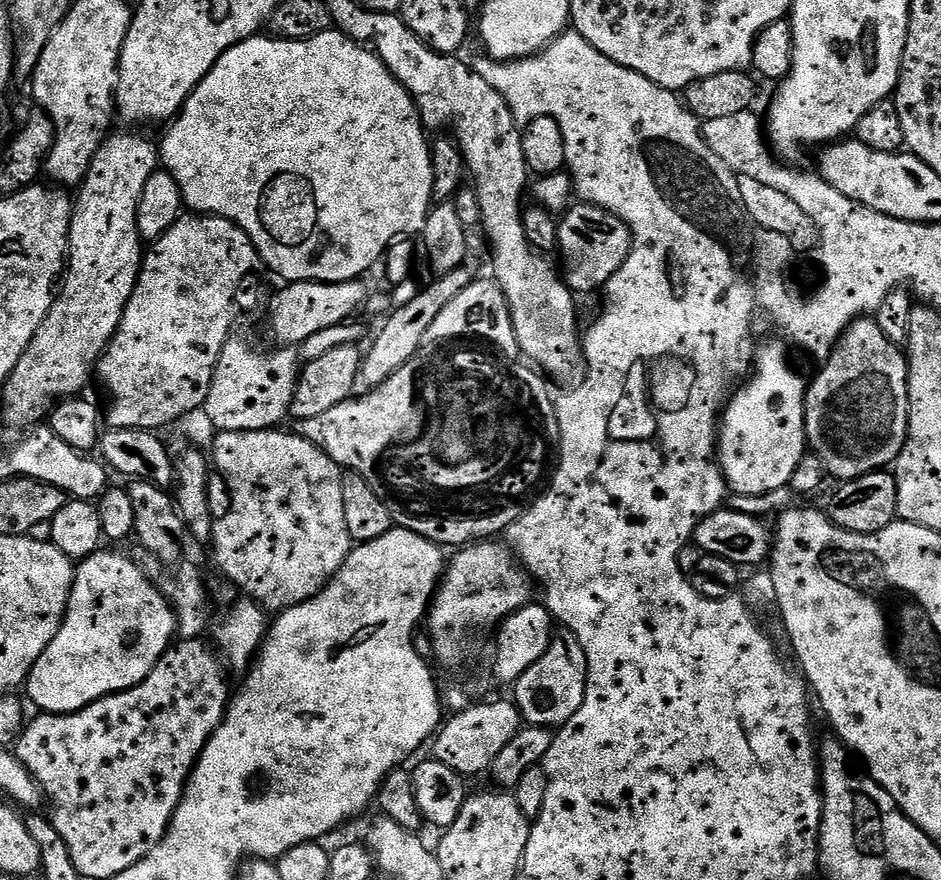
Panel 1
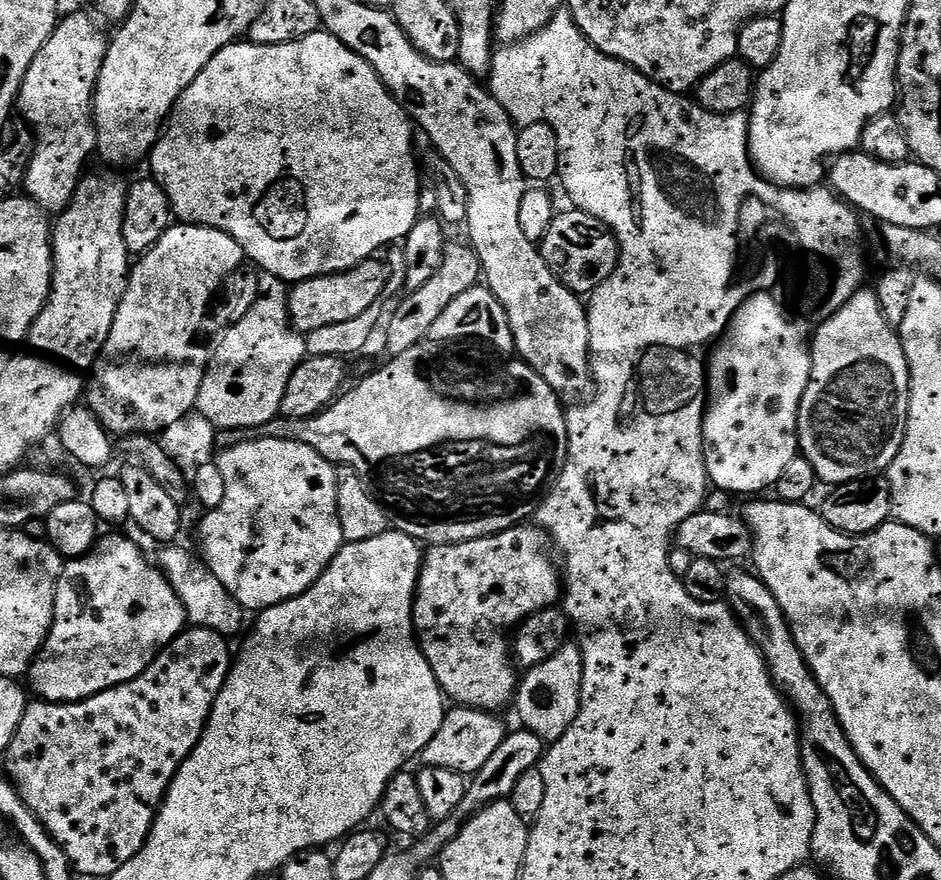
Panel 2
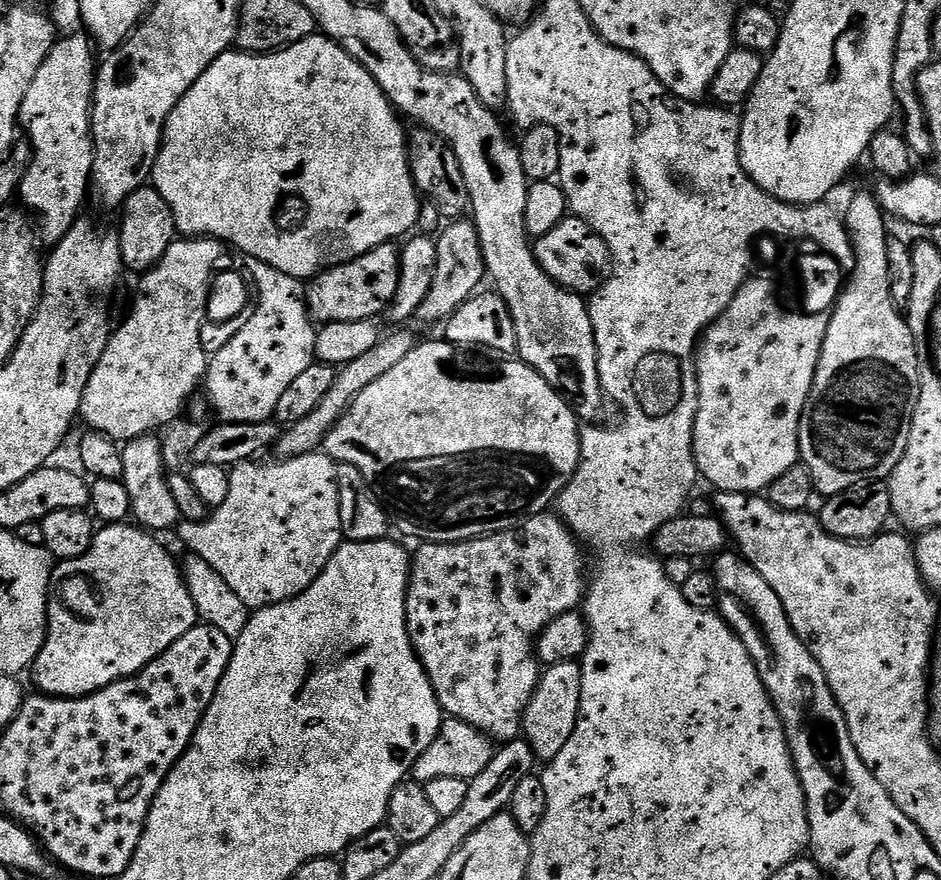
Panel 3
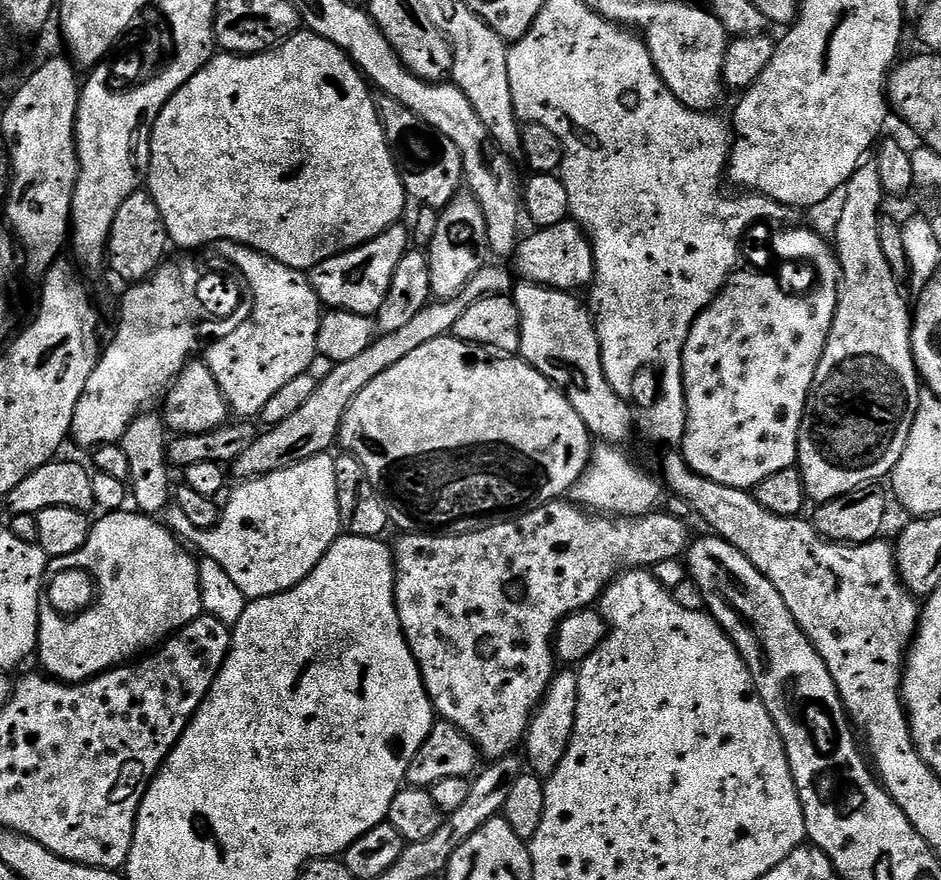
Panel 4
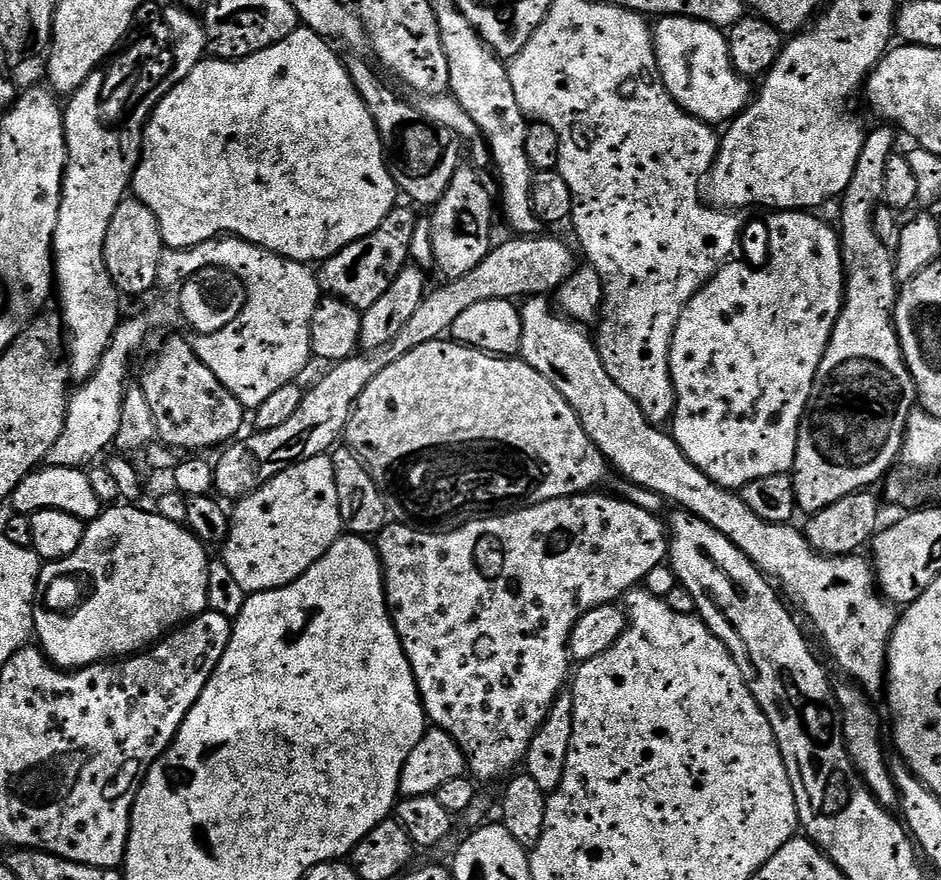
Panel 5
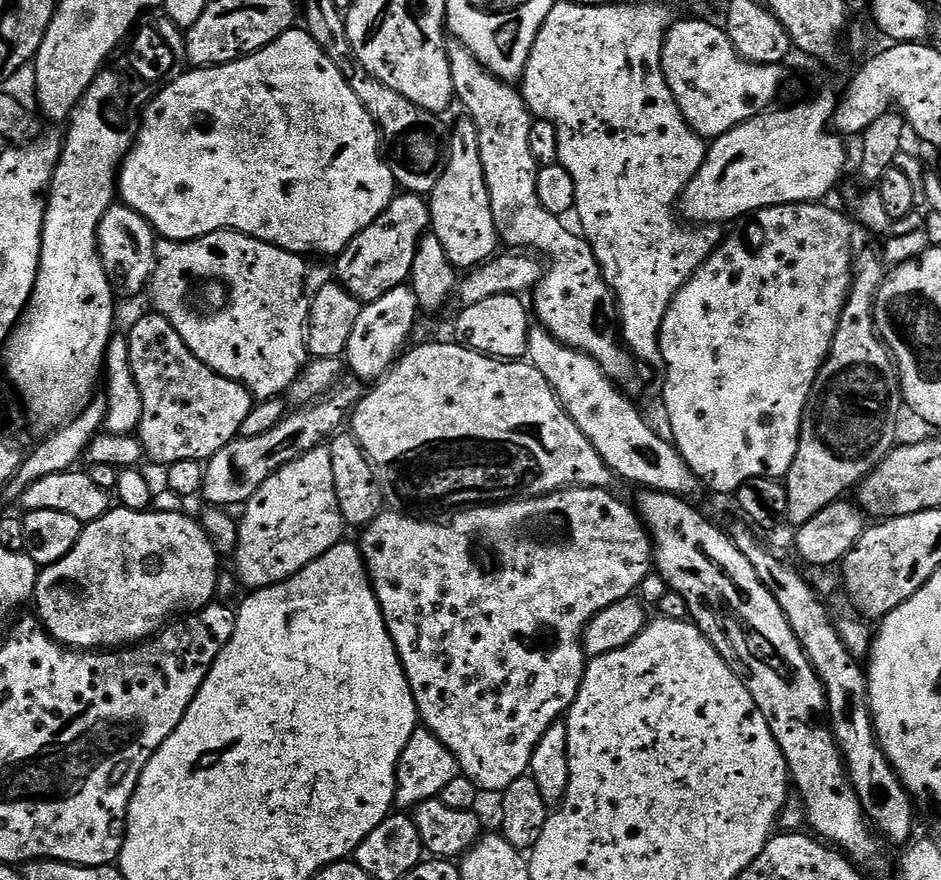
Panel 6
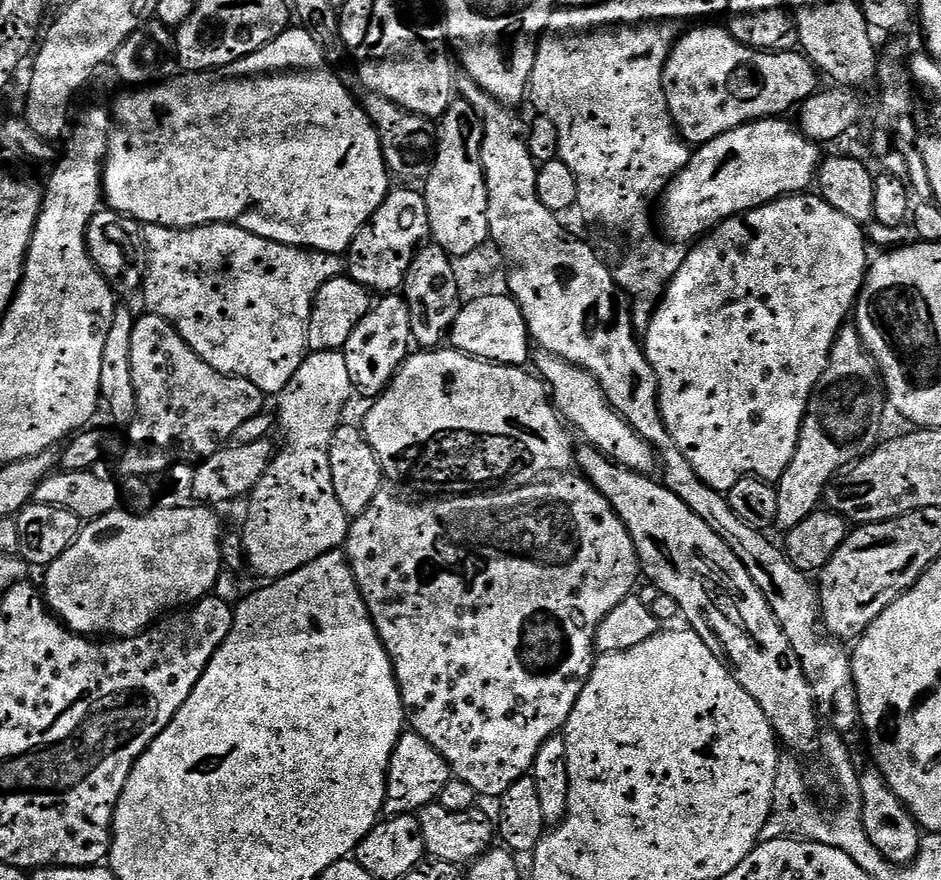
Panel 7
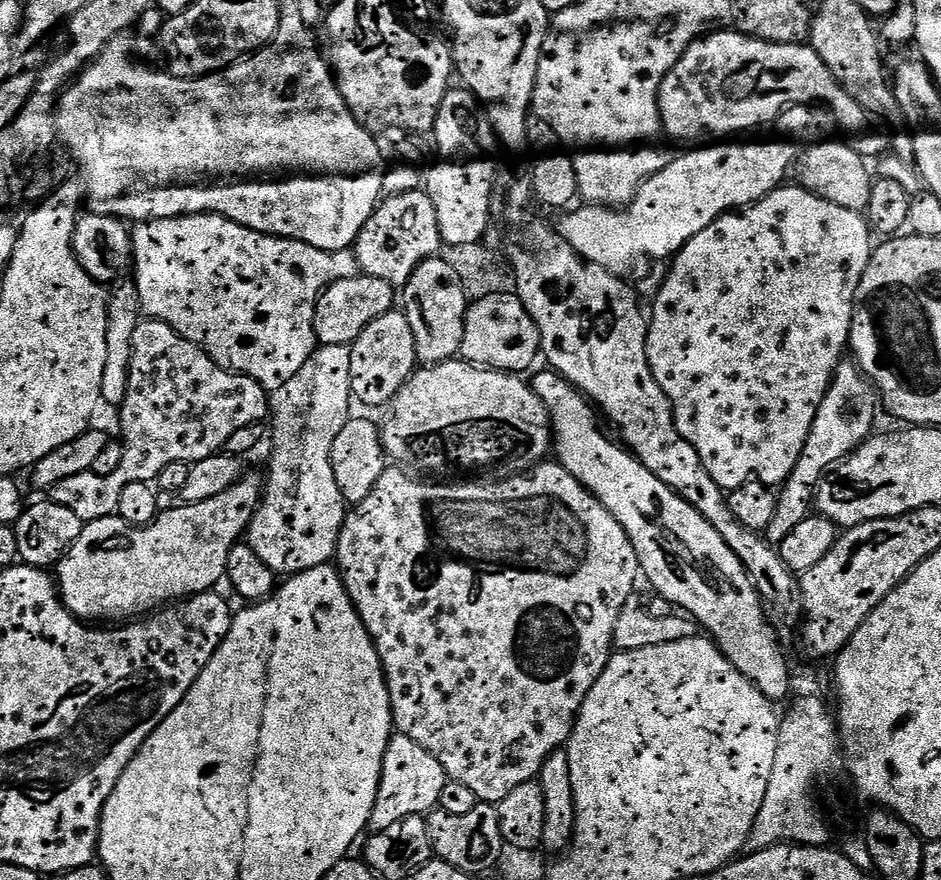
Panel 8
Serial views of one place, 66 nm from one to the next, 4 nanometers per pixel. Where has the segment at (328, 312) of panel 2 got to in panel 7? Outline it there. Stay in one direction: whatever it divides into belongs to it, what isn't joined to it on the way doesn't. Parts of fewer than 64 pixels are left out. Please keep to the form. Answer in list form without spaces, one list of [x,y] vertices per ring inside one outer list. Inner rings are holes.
[[[400,186],[397,192],[396,189],[389,191],[382,206],[378,206],[372,218],[352,239],[346,253],[347,275],[373,294],[396,294],[405,287],[411,262],[430,236],[430,218],[423,195],[408,188],[411,187]]]

